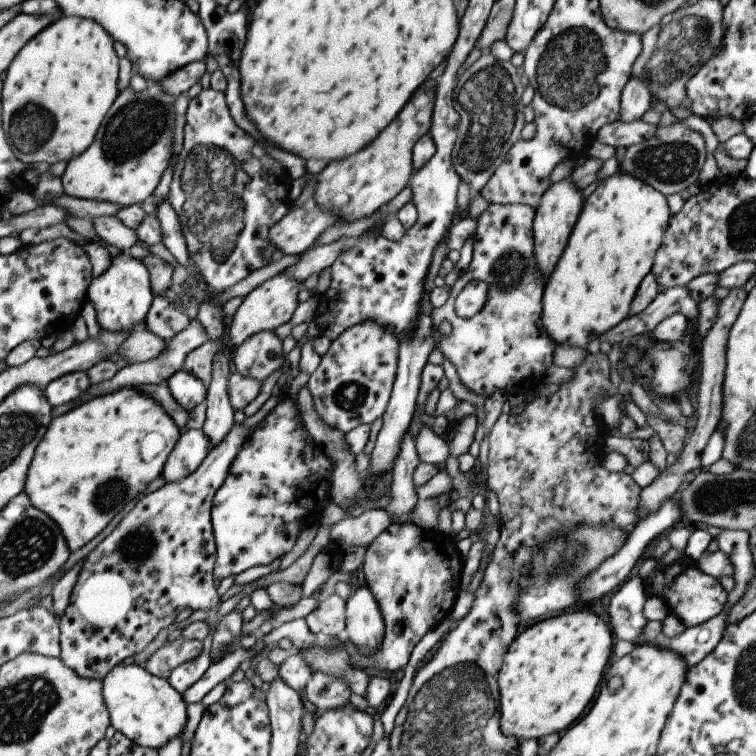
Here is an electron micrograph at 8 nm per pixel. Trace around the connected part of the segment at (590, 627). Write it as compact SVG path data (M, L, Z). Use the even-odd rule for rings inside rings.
M563 610L559 616L547 618L525 627L505 651L501 668L497 673L499 699L499 728L501 734L514 736L516 740L537 740L553 733L561 734L571 726L597 692L597 684L603 676L605 664L612 656L611 634L605 617L585 610Z

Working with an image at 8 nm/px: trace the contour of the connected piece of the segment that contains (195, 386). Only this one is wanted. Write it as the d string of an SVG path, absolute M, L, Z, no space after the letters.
M175 371L165 385L173 400L186 411L191 411L206 397L206 386L191 373Z

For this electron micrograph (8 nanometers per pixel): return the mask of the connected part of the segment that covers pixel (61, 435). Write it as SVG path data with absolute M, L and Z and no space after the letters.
M121 387L91 397L49 421L45 436L34 448L23 492L33 508L46 514L60 528L70 552L79 550L97 536L129 500L143 491L147 483L160 476L163 463L179 436L180 430L171 418L136 388Z

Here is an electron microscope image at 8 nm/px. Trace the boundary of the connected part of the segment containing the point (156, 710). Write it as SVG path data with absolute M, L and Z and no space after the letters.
M132 664L113 667L101 682L102 699L107 708L109 724L136 745L156 751L182 734L187 720L187 704L166 680Z

